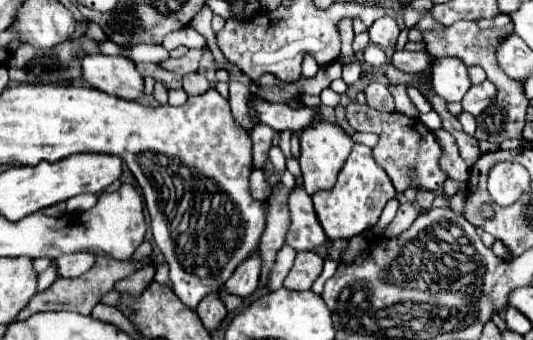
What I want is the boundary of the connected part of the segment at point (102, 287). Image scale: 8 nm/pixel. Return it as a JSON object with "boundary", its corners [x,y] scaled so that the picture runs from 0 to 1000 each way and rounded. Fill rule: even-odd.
{"boundary":[[[180,762],[180,774],[173,779],[173,791],[158,809],[150,809],[146,821],[105,821],[83,862],[68,862],[53,897],[45,903],[45,915],[38,915],[38,926],[30,932],[30,944],[45,944],[64,921],[83,921],[83,915],[139,915],[150,926],[169,926],[176,897],[188,891],[188,874],[203,856],[214,850],[214,832],[233,821],[236,809],[248,809],[251,797],[259,797],[270,774],[278,774],[285,762],[274,762],[266,774],[251,774],[251,768],[218,768],[218,762]]]}

